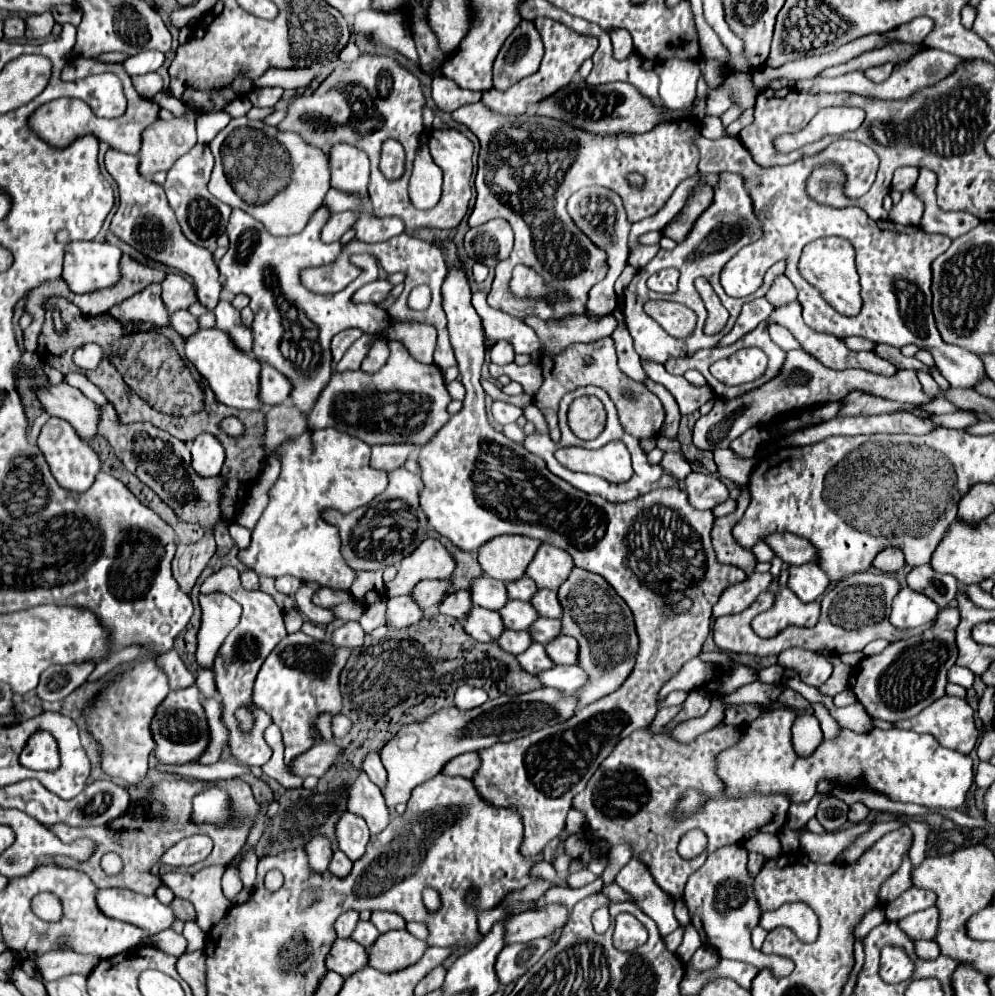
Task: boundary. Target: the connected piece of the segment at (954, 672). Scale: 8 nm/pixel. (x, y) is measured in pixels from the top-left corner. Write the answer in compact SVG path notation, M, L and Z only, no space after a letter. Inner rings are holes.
M953 665L953 667L949 669L949 681L951 681L951 683L959 683L959 685L963 685L965 689L969 689L969 687L973 685L973 679L975 679L975 675L973 675L969 669L965 669L965 667Z

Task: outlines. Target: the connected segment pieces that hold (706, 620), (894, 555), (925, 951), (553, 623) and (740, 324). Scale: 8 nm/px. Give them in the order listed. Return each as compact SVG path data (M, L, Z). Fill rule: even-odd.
M449 269L443 283L443 309L449 319L449 337L455 349L455 357L461 371L461 381L467 389L463 399L463 409L449 419L441 431L421 447L419 467L421 479L425 481L425 489L419 493L421 507L429 519L429 525L447 537L455 547L463 551L477 551L481 545L491 541L497 535L527 535L535 537L541 543L549 543L553 547L565 549L577 567L597 573L605 577L611 587L625 599L635 615L635 625L639 633L639 653L633 673L627 681L607 697L597 699L595 703L577 709L577 713L559 725L545 727L527 735L525 739L515 739L511 743L491 745L491 749L481 749L479 753L479 769L473 773L471 783L477 793L495 807L515 809L523 819L523 845L521 853L525 857L539 855L545 845L559 837L565 829L567 811L571 809L571 801L577 793L581 793L597 771L601 761L615 749L615 745L629 737L633 731L649 725L657 715L657 695L661 687L679 673L685 661L697 657L701 653L703 641L711 631L711 607L719 601L721 593L745 581L745 573L739 567L723 565L715 557L715 549L711 545L711 525L715 521L713 511L699 511L687 501L687 493L681 489L655 489L647 495L641 495L627 503L609 503L601 497L587 495L567 481L551 475L545 461L527 453L521 443L507 439L503 433L495 431L485 413L485 391L479 383L481 365L485 357L485 339L481 317L471 305L471 287L463 273L463 269ZM655 559L663 561L663 571L655 571ZM681 599L691 599L693 607L685 613L671 613L671 605Z
M887 547L887 549L883 549L883 551L873 559L873 565L875 565L879 571L895 573L895 571L899 571L899 569L905 565L905 559L903 559L901 549Z
M925 939L925 941L915 941L915 953L921 959L935 959L939 955L939 945L933 939Z
M541 617L539 621L533 623L529 633L531 633L533 641L537 641L541 645L547 645L547 643L551 643L553 639L557 639L561 635L561 629L563 629L561 619L543 619Z
M765 297L753 299L753 301L745 303L745 305L743 305L743 311L741 311L737 323L735 323L735 327L731 329L731 333L727 333L727 335L721 339L719 345L731 345L731 343L735 343L737 339L741 339L741 337L747 335L749 331L753 331L761 321L765 321L765 319L771 315L773 309L775 309L775 307L773 307Z

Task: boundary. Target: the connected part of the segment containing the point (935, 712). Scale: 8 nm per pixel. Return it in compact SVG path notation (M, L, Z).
M943 695L939 701L931 703L927 709L923 709L923 713L919 713L911 719L903 719L895 725L899 729L911 729L915 733L931 733L943 747L955 749L961 753L971 753L977 739L979 739L979 731L977 731L975 721L973 721L973 709L969 707L969 703L965 699L951 697L951 695Z

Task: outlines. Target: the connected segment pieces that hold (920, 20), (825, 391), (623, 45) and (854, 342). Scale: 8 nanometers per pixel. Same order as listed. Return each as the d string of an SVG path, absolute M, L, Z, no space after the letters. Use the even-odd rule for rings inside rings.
M917 17L907 25L901 25L899 29L891 29L887 33L883 33L883 37L887 41L903 41L903 43L921 43L931 29L935 27L935 23L929 17Z
M797 349L797 351L789 351L787 353L787 359L785 359L785 365L781 369L781 373L771 379L769 383L765 383L763 387L755 389L755 391L747 391L745 395L741 397L735 397L735 399L717 399L715 407L707 413L707 415L701 415L693 427L693 445L697 449L705 449L705 451L715 451L715 449L727 449L729 443L739 437L741 433L745 433L751 425L767 425L773 417L777 419L779 415L783 413L793 413L793 411L799 411L799 409L809 409L813 405L823 405L823 403L829 403L829 401L841 401L847 393L851 391L863 391L863 393L869 393L869 395L875 395L875 397L883 397L883 399L889 399L889 401L897 401L897 403L927 403L929 397L923 393L921 389L921 383L917 379L917 371L915 369L901 369L899 373L895 373L893 377L883 377L883 375L875 375L875 373L869 373L865 369L845 369L845 371L835 371L835 369L829 369L825 367L823 363L819 363L813 355L809 355L807 351L803 349Z
M613 29L611 33L611 41L613 41L613 53L617 59L625 59L627 55L633 53L633 43L631 43L631 35L627 29Z
M847 337L845 343L853 351L871 351L871 349L875 349L875 343L867 341L865 337Z

